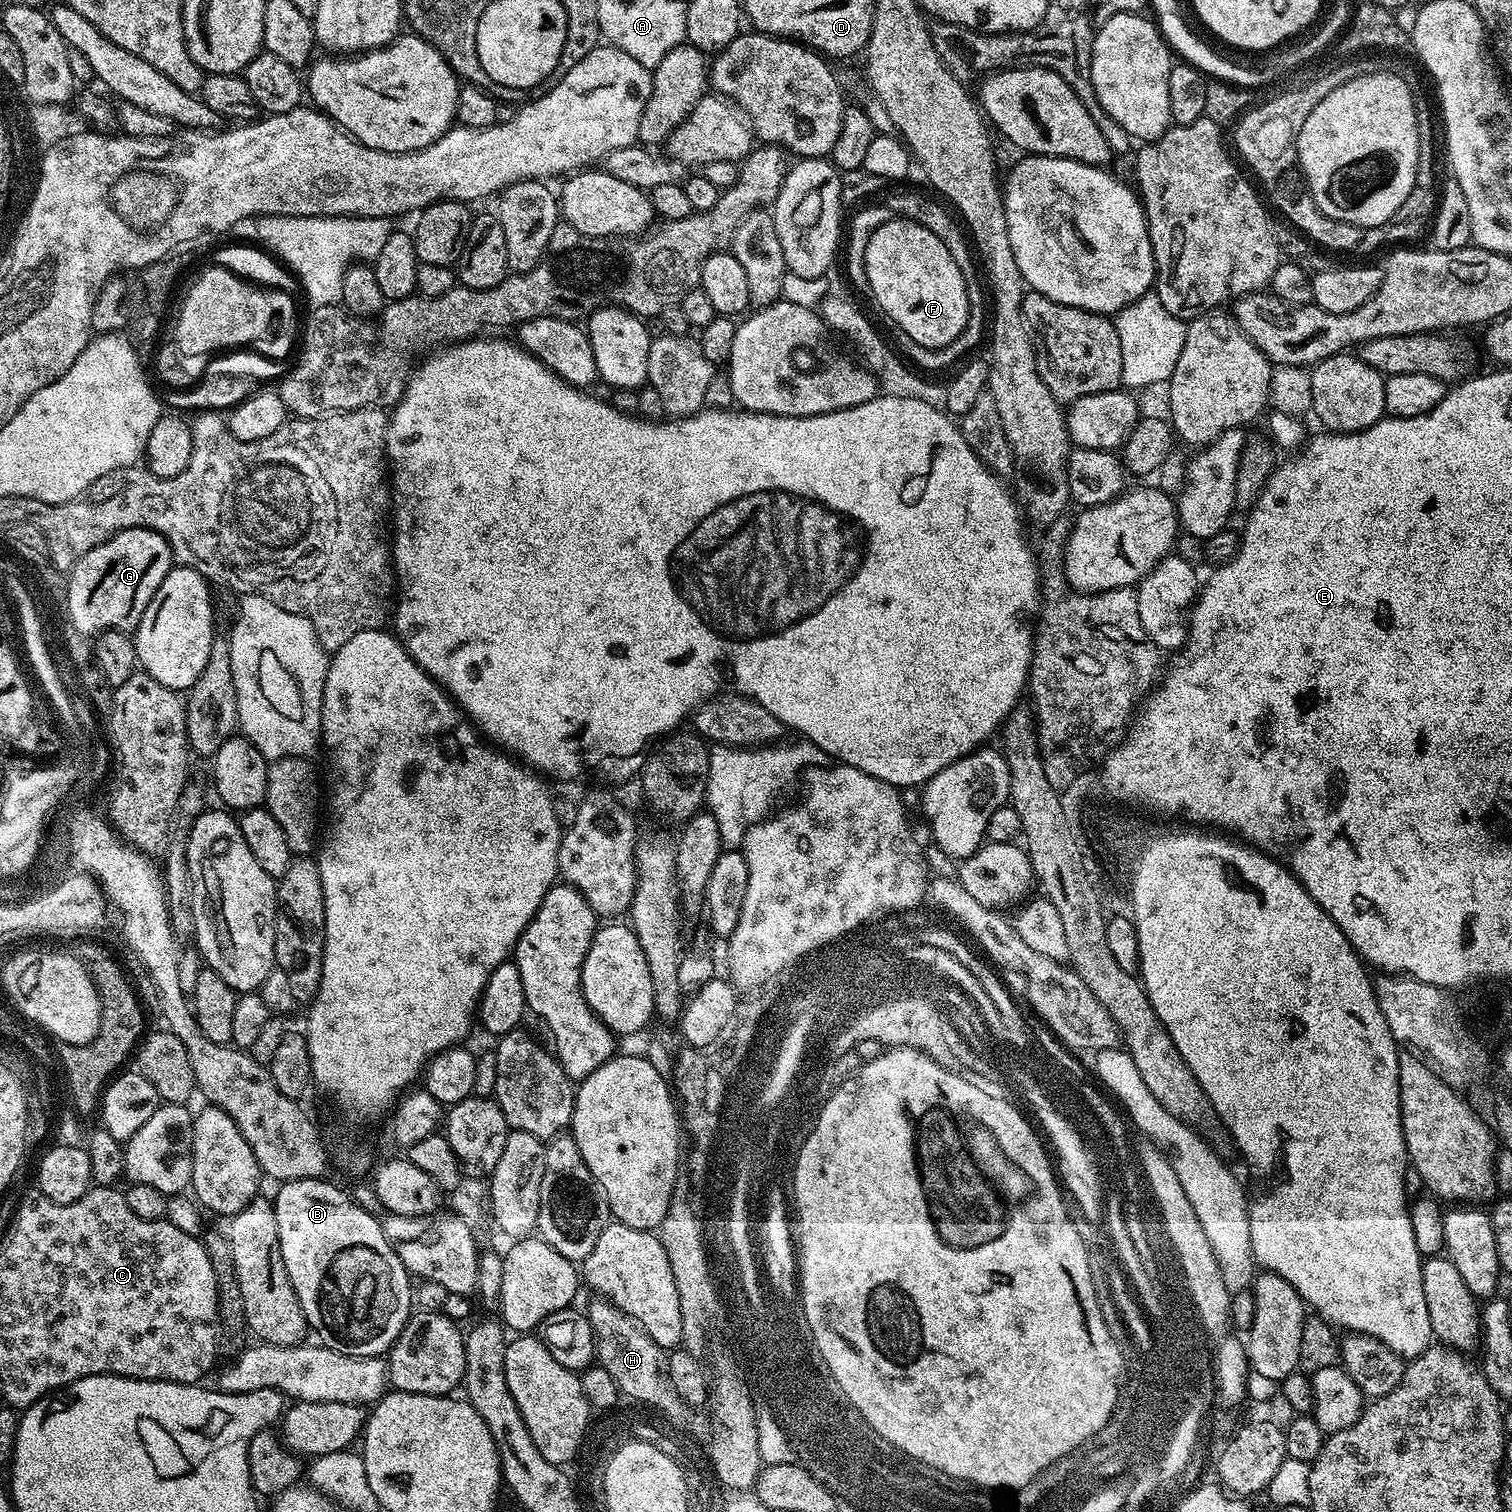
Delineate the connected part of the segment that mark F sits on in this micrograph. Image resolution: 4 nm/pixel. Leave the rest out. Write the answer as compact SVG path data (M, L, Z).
M894 218L878 226L878 230L874 230L866 242L864 269L868 279L867 291L872 291L877 306L884 311L883 315L892 319L895 327L905 331L920 346L944 347L954 342L967 326L967 286L962 272L958 270L958 262L950 258L950 250L946 250L946 246L942 246L942 242L938 242L938 238L930 234L926 226L903 218Z

